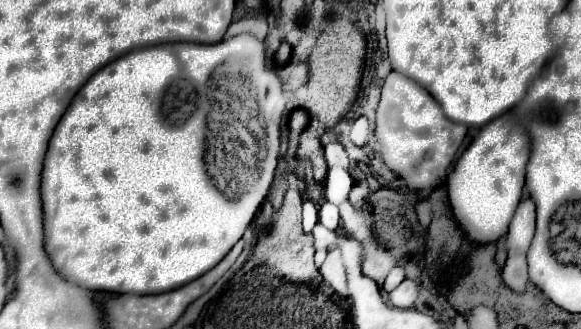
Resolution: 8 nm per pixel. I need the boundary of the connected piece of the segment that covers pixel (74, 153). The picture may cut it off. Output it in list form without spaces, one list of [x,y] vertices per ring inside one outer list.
[[[237,35],[215,45],[167,43],[129,51],[99,69],[77,91],[53,131],[41,171],[45,253],[65,281],[107,293],[165,293],[213,269],[241,239],[263,201],[257,203],[257,197],[229,201],[213,189],[203,161],[205,113],[211,107],[207,81],[227,57],[255,61],[253,75],[275,75],[265,67],[263,43],[251,35]]]

